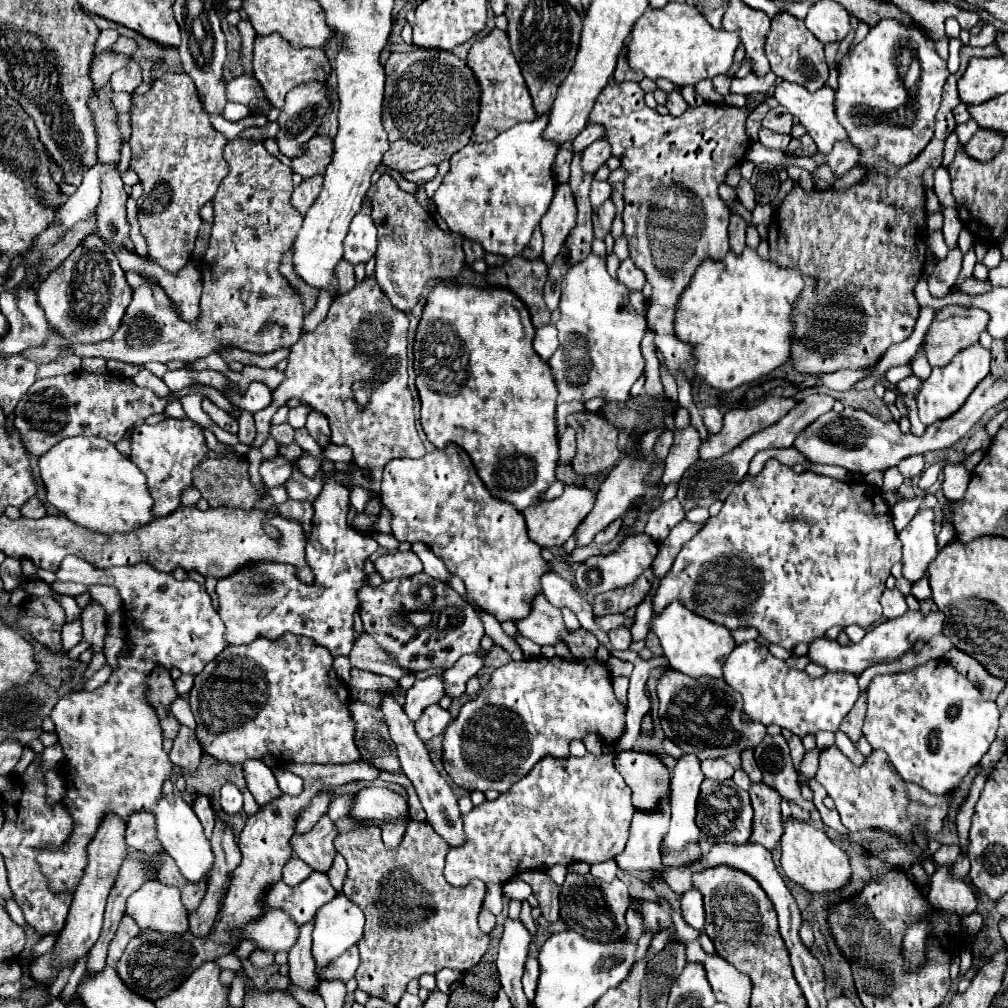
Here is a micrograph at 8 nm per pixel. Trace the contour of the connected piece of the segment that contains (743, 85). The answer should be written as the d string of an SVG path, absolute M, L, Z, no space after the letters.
M768 72L766 76L758 78L754 74L748 74L746 78L732 78L732 84L730 84L730 94L742 94L742 96L748 96L748 94L754 94L754 92L762 92L766 94L774 84L776 84L776 76L772 72Z

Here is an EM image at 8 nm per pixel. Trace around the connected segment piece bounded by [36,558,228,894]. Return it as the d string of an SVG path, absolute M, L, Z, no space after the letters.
M64 558L60 570L56 570L56 576L58 580L72 580L86 586L114 586L124 600L126 640L130 642L130 648L118 654L118 666L114 668L106 684L98 686L92 692L72 692L70 696L64 696L50 714L52 722L56 724L58 744L64 752L64 764L58 766L58 772L66 782L66 794L60 804L64 804L64 808L70 812L74 828L62 846L42 846L36 854L36 862L40 864L40 872L46 876L48 888L54 894L64 894L74 892L82 878L82 872L88 864L86 848L100 826L100 820L108 814L116 814L122 822L128 822L130 816L136 812L152 812L156 802L162 798L162 784L172 778L172 762L162 750L162 726L146 698L146 676L152 674L158 666L164 670L178 668L182 674L196 676L228 646L228 642L224 640L224 622L212 608L206 588L194 580L178 582L172 574L158 572L148 564L96 570L88 566L88 562L80 562L80 558Z

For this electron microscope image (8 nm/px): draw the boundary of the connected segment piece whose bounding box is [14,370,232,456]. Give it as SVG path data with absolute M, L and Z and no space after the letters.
M78 370L68 376L54 376L46 380L36 380L28 394L20 398L14 410L14 426L22 436L22 444L34 456L42 456L54 444L64 438L86 434L86 436L100 436L116 444L124 438L124 432L130 430L138 420L146 420L152 414L162 414L164 408L172 400L182 400L184 396L200 394L208 396L218 408L232 412L232 404L212 386L188 386L178 392L170 392L168 396L160 398L148 388L136 386L130 378L116 376L116 374L92 374L86 370Z

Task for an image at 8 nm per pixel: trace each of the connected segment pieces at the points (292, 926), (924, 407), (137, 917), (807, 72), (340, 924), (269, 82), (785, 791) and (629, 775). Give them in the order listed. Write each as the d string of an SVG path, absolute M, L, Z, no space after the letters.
M270 910L262 914L258 922L252 922L248 930L244 930L246 940L258 942L264 950L290 950L296 944L300 934L300 926L284 912L284 910Z
M972 344L966 350L960 350L948 366L944 368L932 368L930 378L922 384L920 394L916 396L918 402L918 416L922 420L924 426L930 426L938 420L948 418L950 414L954 414L964 400L970 396L970 392L976 388L976 384L990 372L990 352L986 348L982 348L980 344Z
M158 880L144 882L128 900L126 900L126 910L136 926L140 928L140 936L146 932L166 932L166 934L182 934L188 930L188 910L184 908L180 900L180 890L172 886L164 886Z
M780 14L780 18L772 20L772 30L764 42L764 54L770 62L770 70L788 82L796 82L810 92L826 86L828 80L828 64L824 60L824 46L812 38L812 32L804 26L804 20L792 18L790 14Z
M336 894L332 902L318 908L312 932L312 956L316 966L324 968L332 958L352 948L360 940L362 930L364 914L344 894Z
M282 36L280 40L256 40L254 42L254 78L260 82L266 100L274 108L282 108L284 96L302 84L308 84L312 80L326 82L330 76L330 62L320 48L294 48L290 46Z
M782 734L766 736L756 748L756 764L764 774L764 784L774 788L782 800L794 802L804 810L814 810L808 800L802 800L800 786L796 780L796 770L788 754L788 744Z
M642 750L618 752L614 756L614 766L632 790L632 806L640 812L654 812L660 800L670 798L670 772L664 762Z

